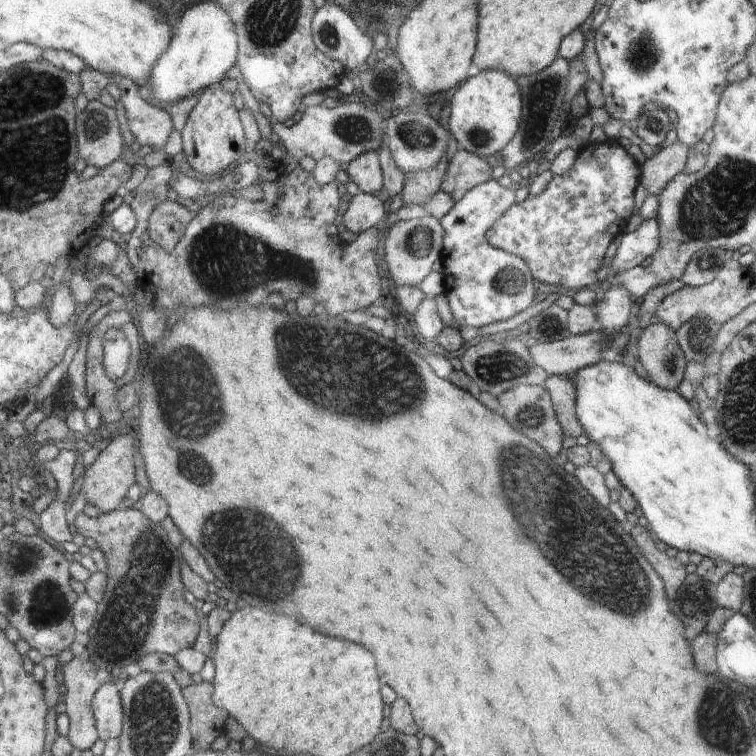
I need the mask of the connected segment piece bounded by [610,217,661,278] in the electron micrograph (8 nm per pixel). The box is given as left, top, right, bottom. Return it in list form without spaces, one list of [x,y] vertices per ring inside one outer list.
[[[656,217],[644,220],[631,234],[625,233],[618,241],[616,257],[610,268],[610,278],[614,273],[630,269],[636,271],[648,256],[659,251],[659,221]]]

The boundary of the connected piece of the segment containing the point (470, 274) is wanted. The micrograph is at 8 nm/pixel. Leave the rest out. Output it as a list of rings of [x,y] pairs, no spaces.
[[[490,180],[485,184],[472,188],[441,220],[444,230],[443,252],[441,261],[444,265],[444,293],[449,301],[454,323],[458,328],[470,325],[482,328],[492,325],[492,322],[500,323],[511,319],[514,314],[526,310],[534,302],[534,282],[532,282],[531,270],[522,257],[514,253],[496,247],[488,240],[488,232],[496,228],[496,224],[502,220],[515,204],[515,190],[500,186],[496,180]]]

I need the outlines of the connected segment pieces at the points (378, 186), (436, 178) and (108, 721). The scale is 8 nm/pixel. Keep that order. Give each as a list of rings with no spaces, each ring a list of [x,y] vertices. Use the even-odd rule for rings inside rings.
[[[371,151],[361,155],[358,159],[352,160],[345,166],[349,180],[358,185],[362,193],[377,195],[383,188],[383,177],[379,154]]]
[[[444,154],[434,167],[406,178],[404,189],[401,192],[403,205],[422,207],[431,198],[431,195],[441,189],[448,166],[449,158]]]
[[[104,683],[93,704],[102,739],[118,739],[124,730],[124,704],[116,683]]]

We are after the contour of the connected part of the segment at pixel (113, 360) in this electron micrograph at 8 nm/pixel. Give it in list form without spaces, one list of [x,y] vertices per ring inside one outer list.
[[[111,329],[105,338],[105,366],[110,378],[122,378],[128,368],[130,360],[134,360],[134,350],[130,338],[119,329]]]

